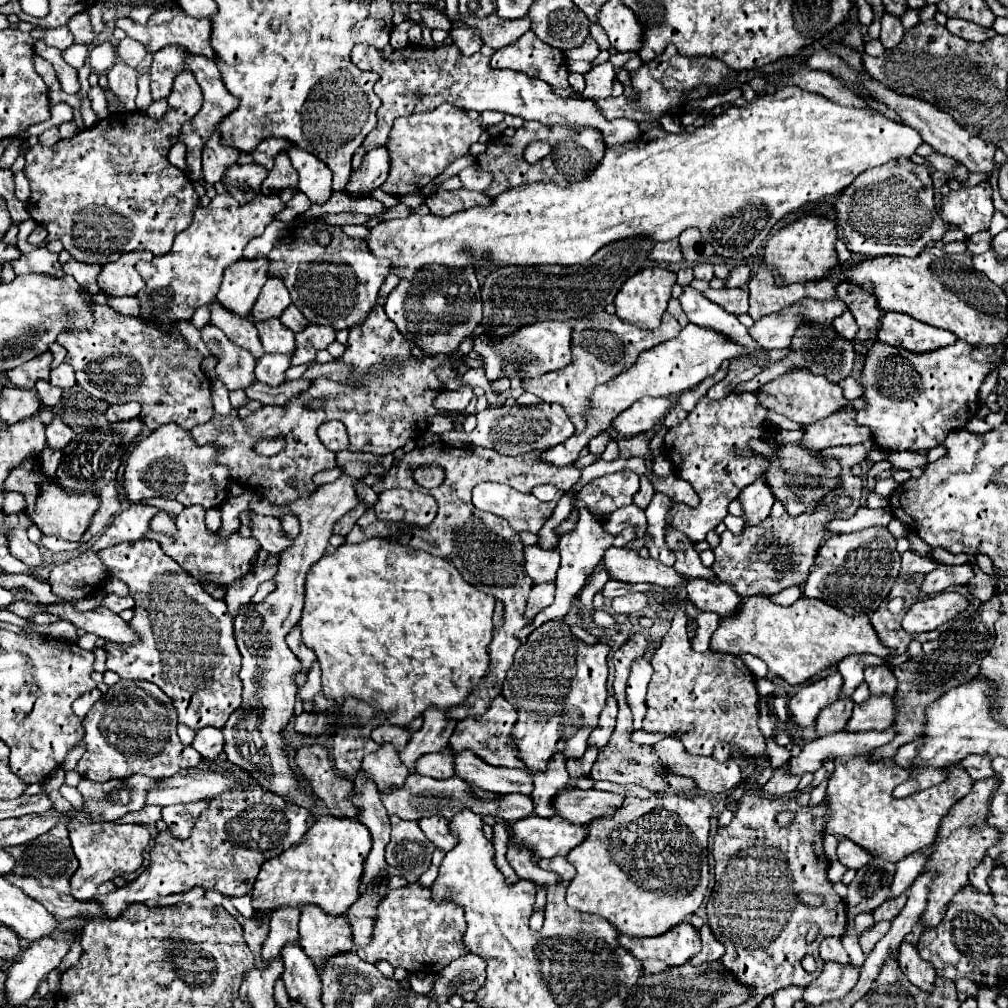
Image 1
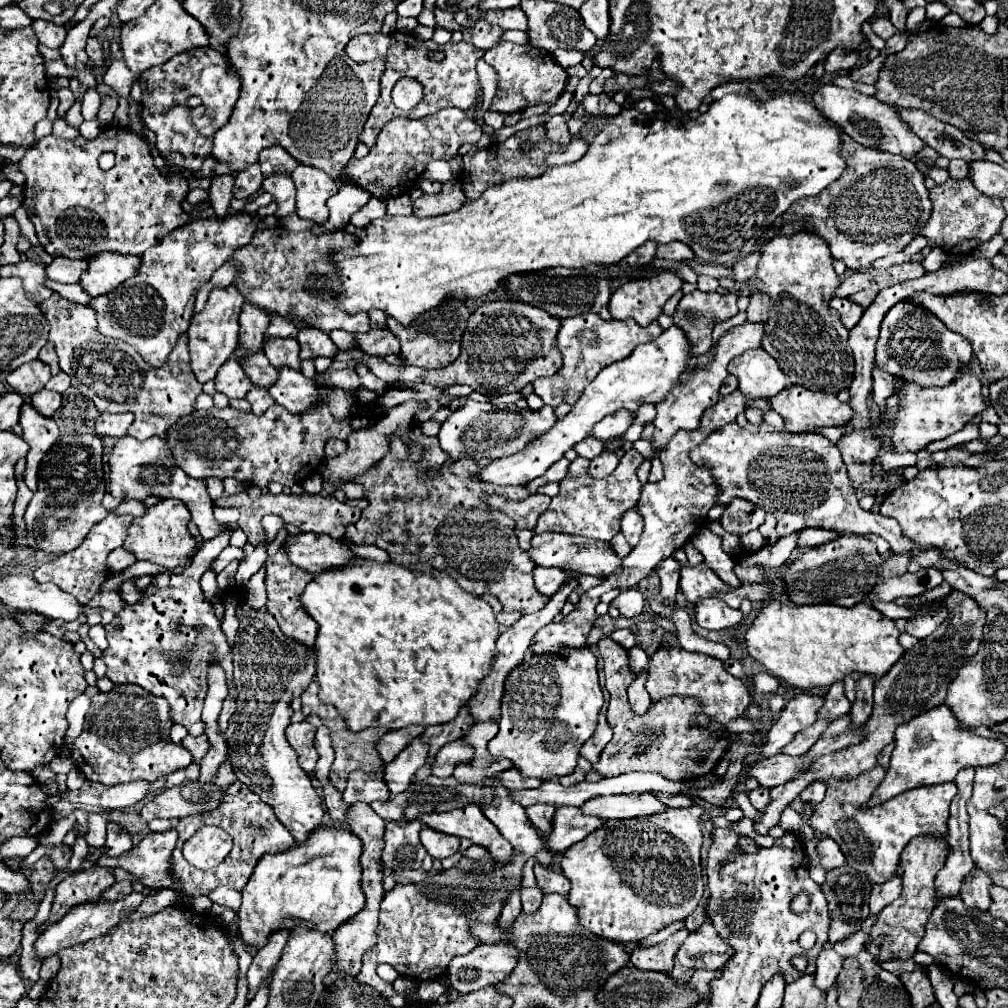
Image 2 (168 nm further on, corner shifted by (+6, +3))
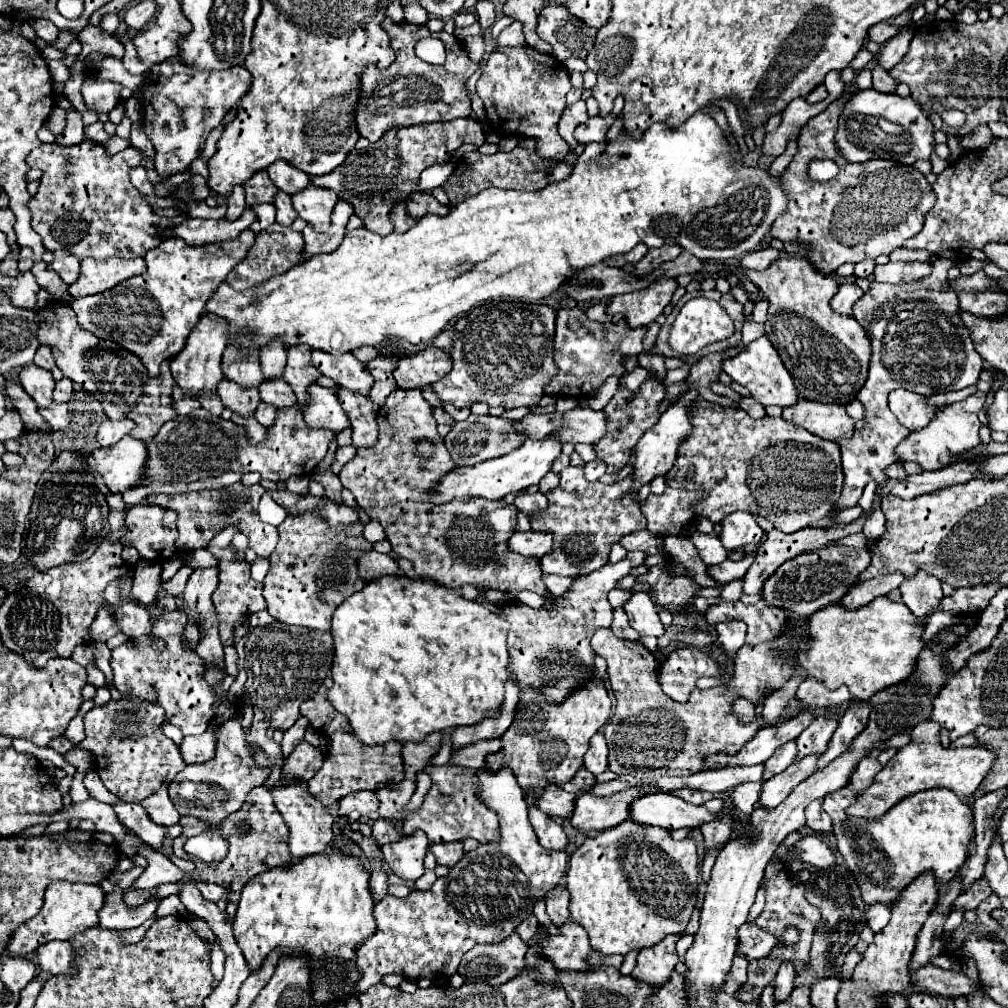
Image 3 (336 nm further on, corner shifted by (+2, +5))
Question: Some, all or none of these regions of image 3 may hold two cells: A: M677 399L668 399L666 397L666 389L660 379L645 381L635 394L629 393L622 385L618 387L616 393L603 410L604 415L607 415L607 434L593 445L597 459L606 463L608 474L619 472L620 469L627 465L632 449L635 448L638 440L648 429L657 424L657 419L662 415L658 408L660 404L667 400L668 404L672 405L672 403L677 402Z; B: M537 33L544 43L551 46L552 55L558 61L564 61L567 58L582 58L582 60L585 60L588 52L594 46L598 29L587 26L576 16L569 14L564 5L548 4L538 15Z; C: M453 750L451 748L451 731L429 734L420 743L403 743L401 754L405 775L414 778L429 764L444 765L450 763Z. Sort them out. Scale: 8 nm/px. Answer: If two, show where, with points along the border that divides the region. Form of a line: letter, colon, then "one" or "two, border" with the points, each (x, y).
A: one
B: one
C: two, border (443, 733), (439, 749), (430, 759), (429, 763)

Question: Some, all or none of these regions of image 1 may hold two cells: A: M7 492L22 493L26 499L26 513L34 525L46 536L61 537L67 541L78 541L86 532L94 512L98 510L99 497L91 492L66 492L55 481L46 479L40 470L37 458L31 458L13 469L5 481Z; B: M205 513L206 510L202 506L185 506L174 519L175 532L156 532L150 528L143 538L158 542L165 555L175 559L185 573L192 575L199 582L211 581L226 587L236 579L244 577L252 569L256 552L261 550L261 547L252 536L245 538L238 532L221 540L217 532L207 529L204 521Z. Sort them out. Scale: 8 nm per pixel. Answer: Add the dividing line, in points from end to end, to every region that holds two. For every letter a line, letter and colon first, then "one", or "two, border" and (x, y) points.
A: one
B: one

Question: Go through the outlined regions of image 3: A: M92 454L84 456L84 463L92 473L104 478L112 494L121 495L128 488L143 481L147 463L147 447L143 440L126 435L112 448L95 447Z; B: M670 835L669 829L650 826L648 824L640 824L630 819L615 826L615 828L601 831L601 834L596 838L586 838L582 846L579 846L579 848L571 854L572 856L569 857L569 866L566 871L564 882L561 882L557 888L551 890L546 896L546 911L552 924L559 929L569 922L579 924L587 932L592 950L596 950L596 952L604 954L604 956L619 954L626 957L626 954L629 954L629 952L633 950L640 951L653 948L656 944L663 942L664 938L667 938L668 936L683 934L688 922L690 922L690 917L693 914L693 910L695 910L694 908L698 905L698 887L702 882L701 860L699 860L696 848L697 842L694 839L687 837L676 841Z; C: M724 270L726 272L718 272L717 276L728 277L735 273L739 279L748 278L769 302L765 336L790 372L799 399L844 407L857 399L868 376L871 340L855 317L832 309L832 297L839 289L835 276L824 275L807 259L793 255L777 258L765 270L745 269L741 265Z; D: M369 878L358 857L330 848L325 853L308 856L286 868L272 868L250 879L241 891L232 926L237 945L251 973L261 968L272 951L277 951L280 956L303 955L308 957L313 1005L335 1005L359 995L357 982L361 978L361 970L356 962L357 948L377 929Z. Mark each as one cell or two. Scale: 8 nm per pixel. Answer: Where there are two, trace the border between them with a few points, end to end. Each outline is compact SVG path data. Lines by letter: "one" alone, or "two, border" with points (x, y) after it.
A: one
B: two, border (564, 882), (563, 884), (569, 893), (568, 912), (571, 921)
C: one
D: one

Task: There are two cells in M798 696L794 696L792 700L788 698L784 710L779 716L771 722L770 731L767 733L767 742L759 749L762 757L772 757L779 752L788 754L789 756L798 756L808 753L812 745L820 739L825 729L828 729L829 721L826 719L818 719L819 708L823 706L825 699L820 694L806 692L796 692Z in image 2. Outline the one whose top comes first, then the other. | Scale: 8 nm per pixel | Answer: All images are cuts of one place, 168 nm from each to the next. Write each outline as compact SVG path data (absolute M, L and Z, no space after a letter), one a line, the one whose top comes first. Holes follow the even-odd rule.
M796 692L792 700L788 698L784 710L771 722L767 742L759 749L762 757L772 757L782 751L798 732L809 728L818 719L819 708L825 699L820 694Z
M817 719L809 728L798 732L792 741L782 748L781 752L789 756L798 756L808 753L808 750L812 748L812 745L816 744L825 729L828 729L829 723L830 722L826 719Z

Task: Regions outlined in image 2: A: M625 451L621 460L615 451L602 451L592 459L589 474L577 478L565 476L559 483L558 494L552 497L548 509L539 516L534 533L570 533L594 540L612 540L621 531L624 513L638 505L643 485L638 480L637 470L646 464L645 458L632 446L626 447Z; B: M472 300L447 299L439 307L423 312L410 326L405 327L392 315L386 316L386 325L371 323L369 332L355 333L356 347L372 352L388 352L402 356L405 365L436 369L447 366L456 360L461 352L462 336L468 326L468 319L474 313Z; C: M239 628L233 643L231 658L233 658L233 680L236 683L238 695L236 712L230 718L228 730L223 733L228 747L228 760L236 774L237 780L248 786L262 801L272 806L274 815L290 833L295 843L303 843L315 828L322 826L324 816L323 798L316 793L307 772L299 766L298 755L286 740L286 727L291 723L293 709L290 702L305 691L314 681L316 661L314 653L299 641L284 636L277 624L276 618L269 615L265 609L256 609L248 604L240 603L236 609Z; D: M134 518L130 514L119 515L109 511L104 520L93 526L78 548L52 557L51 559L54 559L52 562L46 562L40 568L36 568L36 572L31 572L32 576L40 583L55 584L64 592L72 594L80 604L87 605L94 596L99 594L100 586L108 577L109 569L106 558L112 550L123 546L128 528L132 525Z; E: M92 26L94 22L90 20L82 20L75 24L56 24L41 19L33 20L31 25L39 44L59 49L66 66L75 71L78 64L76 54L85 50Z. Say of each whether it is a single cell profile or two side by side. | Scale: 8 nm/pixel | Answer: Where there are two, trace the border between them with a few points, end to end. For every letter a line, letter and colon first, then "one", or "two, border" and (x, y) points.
A: two, border (619, 460), (617, 466), (603, 477), (595, 477), (589, 474)
B: two, border (386, 327), (399, 340), (399, 354)
C: one
D: one
E: two, border (70, 24), (65, 36), (59, 48)

